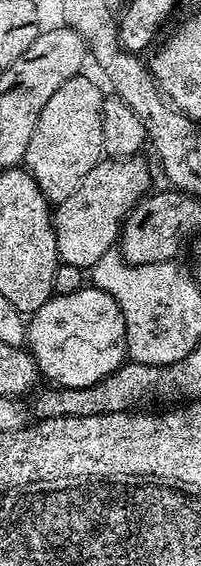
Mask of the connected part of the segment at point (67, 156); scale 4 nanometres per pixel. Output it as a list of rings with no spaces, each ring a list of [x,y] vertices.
[[[80,75],[67,79],[39,115],[31,143],[25,152],[24,168],[33,174],[43,196],[50,203],[67,199],[83,183],[87,171],[103,160],[103,103],[106,96]]]

